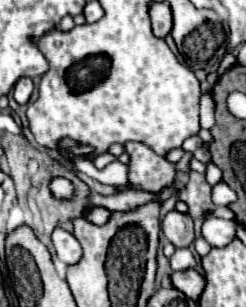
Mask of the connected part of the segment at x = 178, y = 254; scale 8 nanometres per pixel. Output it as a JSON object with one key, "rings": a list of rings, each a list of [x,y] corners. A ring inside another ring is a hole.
{"rings":[[[177,249],[171,257],[171,269],[173,271],[187,271],[187,269],[195,269],[197,267],[197,259],[191,253],[191,249]]]}

